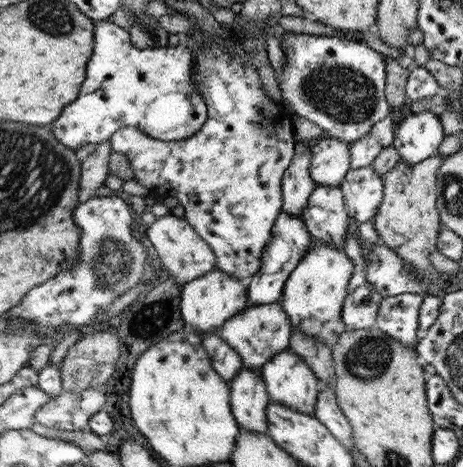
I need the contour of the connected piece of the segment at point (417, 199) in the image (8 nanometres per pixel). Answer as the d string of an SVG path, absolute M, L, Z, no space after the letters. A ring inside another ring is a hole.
M433 156L424 163L409 165L400 161L393 170L383 176L384 187L381 206L373 220L374 229L379 233L382 244L388 245L408 261L408 266L416 268L424 284L433 286L442 273L432 264L432 252L436 251L437 234L443 227L436 207L437 181L439 170L444 166L443 156Z

